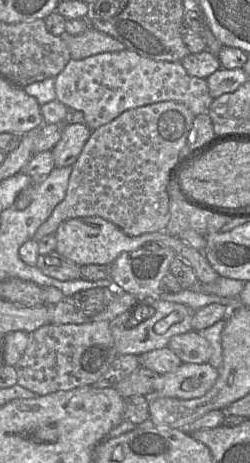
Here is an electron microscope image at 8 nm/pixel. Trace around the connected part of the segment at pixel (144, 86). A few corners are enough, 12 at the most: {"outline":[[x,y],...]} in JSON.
{"outline":[[127,49],[71,59],[57,100],[91,131],[129,109],[214,100],[180,62]]}

